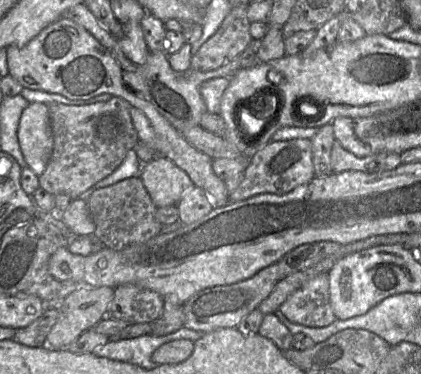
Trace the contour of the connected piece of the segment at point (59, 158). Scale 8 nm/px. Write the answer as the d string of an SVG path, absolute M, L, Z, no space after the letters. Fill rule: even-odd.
M120 97L106 102L73 106L60 103L46 105L53 132L53 151L44 172L38 177L39 187L53 194L65 194L72 199L110 175L124 160L126 153L140 142L131 117L131 104Z

